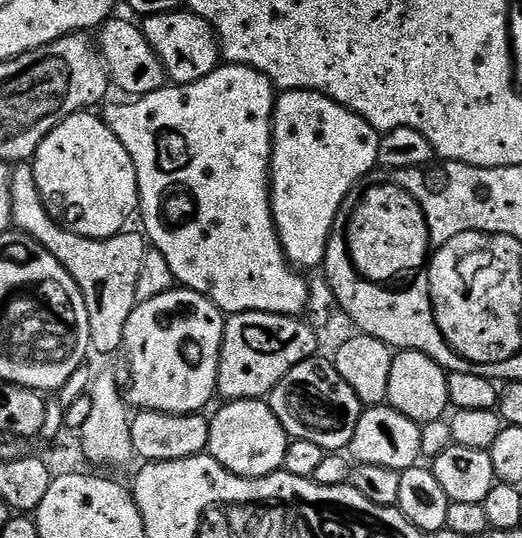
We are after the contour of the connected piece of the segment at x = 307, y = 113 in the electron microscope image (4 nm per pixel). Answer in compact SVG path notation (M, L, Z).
M284 90L275 97L274 111L272 114L272 167L270 169L270 195L272 197L272 218L276 221L276 233L280 236L280 244L284 248L284 255L288 257L289 264L297 269L304 268L319 269L324 263L324 255L328 249L328 240L332 237L332 228L336 225L337 216L341 215L344 199L348 196L348 191L378 164L378 150L380 149L381 133L349 108L343 108L338 102L334 102L328 96L320 92L305 92L303 90Z

